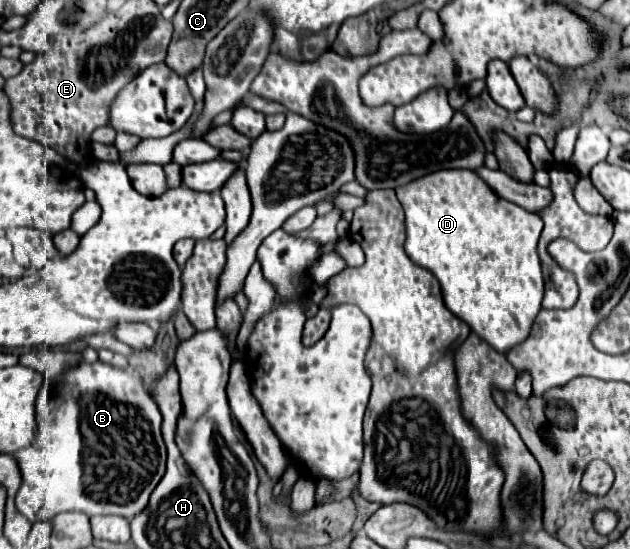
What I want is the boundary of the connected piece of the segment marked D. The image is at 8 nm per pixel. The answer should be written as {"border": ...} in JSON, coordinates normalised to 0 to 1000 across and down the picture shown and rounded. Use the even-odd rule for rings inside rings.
{"border":[[[697,310],[697,313],[687,313],[684,321],[671,321],[668,328],[656,328],[652,335],[633,339],[627,350],[630,350],[633,368],[640,372],[640,383],[643,383],[643,412],[646,412],[643,459],[646,459],[646,466],[649,466],[662,485],[687,495],[687,503],[697,510],[706,557],[710,557],[725,579],[732,579],[735,587],[741,587],[741,590],[748,594],[748,601],[751,601],[763,619],[770,619],[773,627],[779,627],[779,634],[786,634],[786,638],[795,641],[795,645],[805,645],[814,630],[821,630],[821,627],[827,627],[830,619],[837,619],[837,612],[843,608],[843,597],[846,597],[846,590],[849,590],[849,576],[852,576],[856,565],[859,565],[862,532],[865,532],[862,485],[859,485],[859,474],[856,474],[856,463],[852,463],[852,444],[856,444],[856,430],[859,430],[859,419],[862,419],[859,397],[849,393],[846,386],[840,386],[840,383],[814,372],[814,368],[805,368],[805,364],[792,361],[792,357],[789,357],[754,313],[748,313],[748,310]]]}

